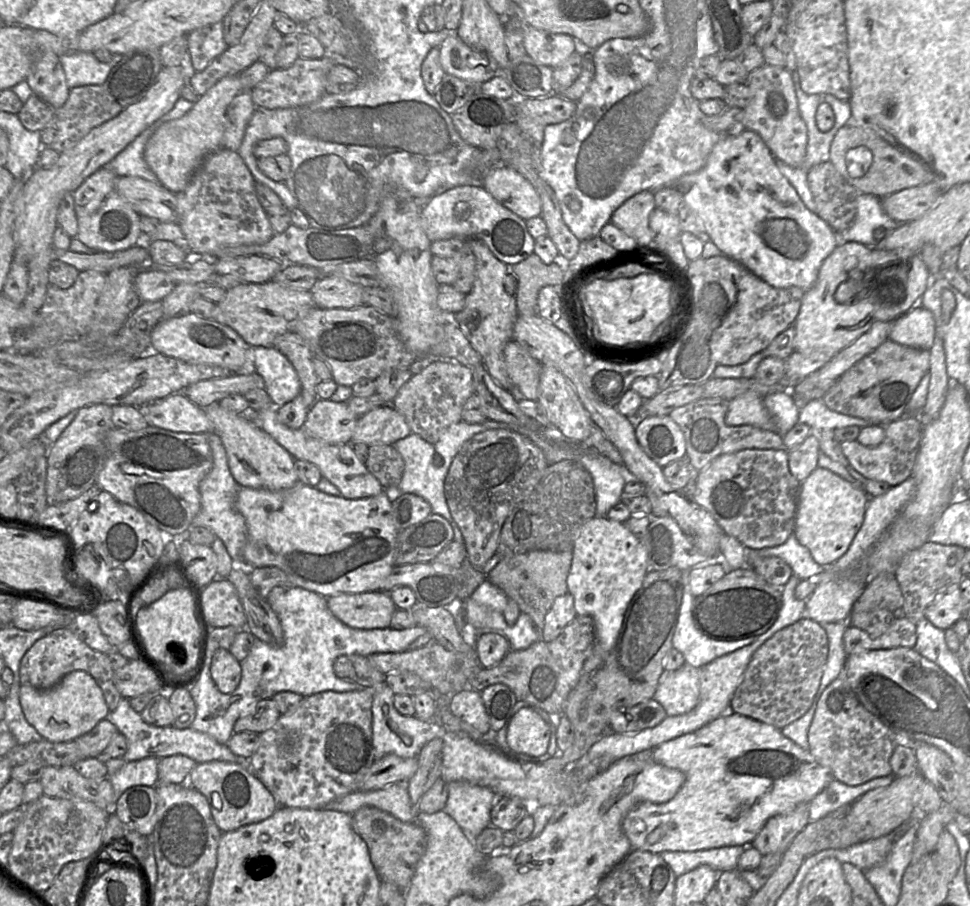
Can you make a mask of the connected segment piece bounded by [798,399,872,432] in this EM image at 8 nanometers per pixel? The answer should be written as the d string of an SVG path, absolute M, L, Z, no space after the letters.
M822 399L809 401L799 409L798 422L808 425L813 432L835 430L847 426L860 428L872 425L871 422L830 410Z

